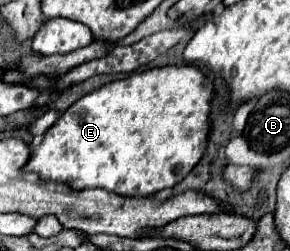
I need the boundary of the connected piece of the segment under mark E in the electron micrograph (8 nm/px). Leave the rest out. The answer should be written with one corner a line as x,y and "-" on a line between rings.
168,65
168,67
160,67
160,69
148,69
148,71
142,71
142,73
132,73
126,79
110,81
110,83
102,85
100,89
84,95
76,103
72,103
58,117
58,121
44,133
44,141
30,149
30,159
22,169
26,173
38,173
40,179
48,181
48,183
64,183
64,185
72,187
74,191
100,187
100,189
106,189
110,193
122,195
122,197
150,197
160,189
168,189
168,187
174,187
176,183
180,183
192,171
192,167
200,161
200,157
204,153
204,147
206,147
206,135
208,135
208,129
210,129
210,123
208,123
208,111
210,111
208,101
210,101
210,97
212,97
212,83
194,65

